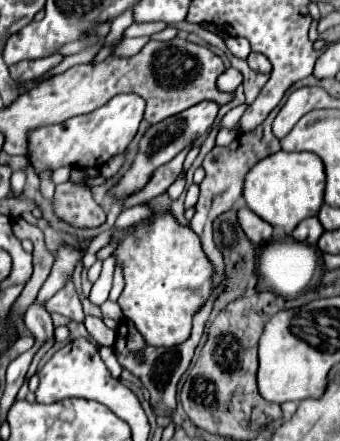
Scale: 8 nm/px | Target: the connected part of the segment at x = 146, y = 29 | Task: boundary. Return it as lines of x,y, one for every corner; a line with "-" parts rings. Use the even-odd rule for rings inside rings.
155,22
155,24
131,24
123,36
127,38
133,38
133,36
151,36
155,32
161,32
167,24
163,22

